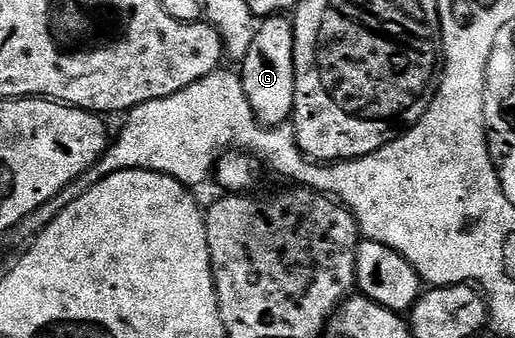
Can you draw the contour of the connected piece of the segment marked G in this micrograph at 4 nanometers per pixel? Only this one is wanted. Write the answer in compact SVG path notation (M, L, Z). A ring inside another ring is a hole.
M272 16L258 23L253 44L241 63L241 77L245 96L249 96L249 108L261 126L282 126L292 121L295 113L295 27L287 16Z

